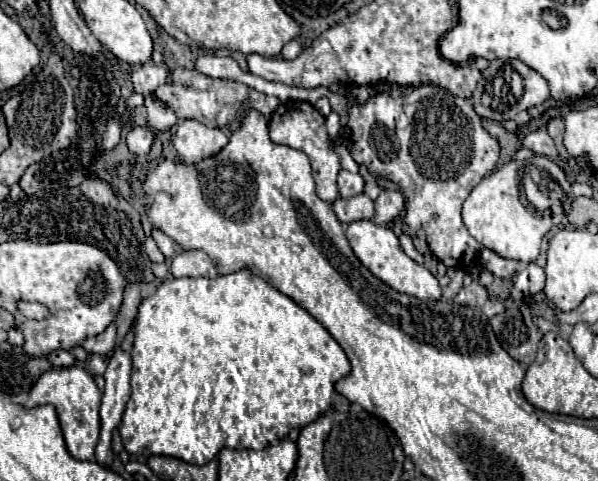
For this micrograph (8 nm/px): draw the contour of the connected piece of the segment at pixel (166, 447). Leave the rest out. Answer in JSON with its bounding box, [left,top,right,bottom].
[119,270,351,464]

